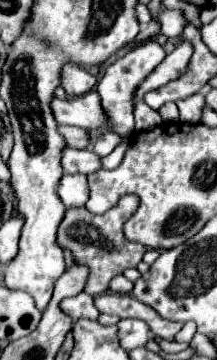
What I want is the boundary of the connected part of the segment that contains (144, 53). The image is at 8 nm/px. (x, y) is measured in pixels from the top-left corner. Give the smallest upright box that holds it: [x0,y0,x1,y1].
[88,41,166,141]

